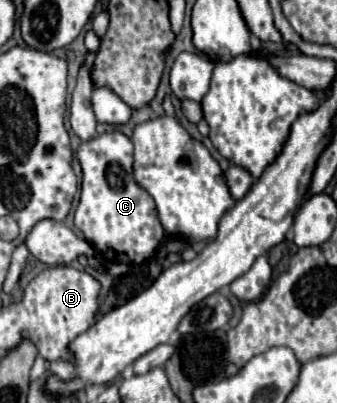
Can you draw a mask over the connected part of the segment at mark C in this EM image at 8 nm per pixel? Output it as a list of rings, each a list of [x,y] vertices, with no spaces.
[[[120,131],[102,133],[80,145],[78,161],[84,177],[74,225],[84,233],[84,239],[94,243],[108,261],[140,265],[150,259],[164,239],[164,229],[154,199],[134,179],[132,141]]]

